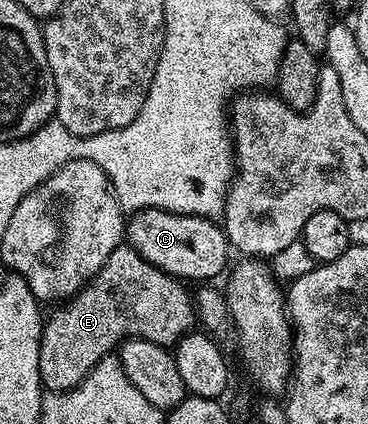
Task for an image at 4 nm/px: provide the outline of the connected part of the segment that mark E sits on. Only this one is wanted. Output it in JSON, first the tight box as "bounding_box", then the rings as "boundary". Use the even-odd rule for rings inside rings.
{"bounding_box":[40,245,196,392],"boundary":[[[123,245],[115,249],[94,278],[43,322],[40,341],[43,388],[52,392],[78,387],[87,373],[125,339],[143,339],[169,348],[190,334],[196,323],[195,307],[191,294],[183,287],[165,271],[160,275],[134,275],[134,248]]]}

